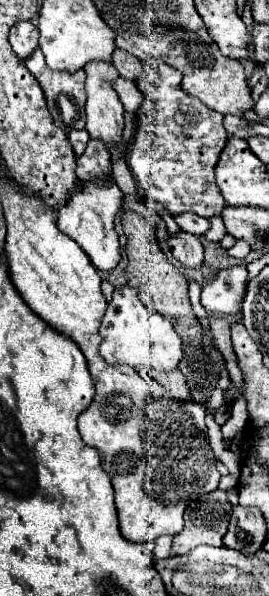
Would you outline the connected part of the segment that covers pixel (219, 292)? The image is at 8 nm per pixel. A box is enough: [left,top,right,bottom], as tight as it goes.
[200,265,248,315]

